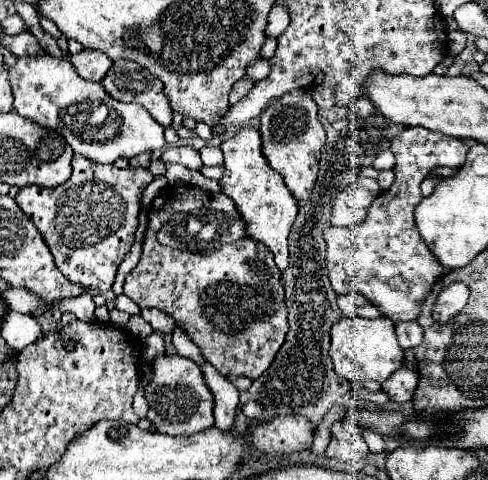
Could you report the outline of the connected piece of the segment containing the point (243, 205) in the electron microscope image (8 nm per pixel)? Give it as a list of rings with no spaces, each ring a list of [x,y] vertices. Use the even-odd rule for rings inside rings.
[[[241,128],[235,136],[221,144],[221,150],[223,150],[223,156],[225,156],[225,172],[223,172],[221,180],[219,180],[219,186],[221,186],[223,194],[227,194],[235,202],[235,206],[237,206],[237,210],[239,210],[243,222],[245,222],[247,236],[255,238],[257,242],[263,242],[275,254],[275,264],[283,272],[287,268],[287,258],[289,258],[289,254],[287,254],[287,236],[289,236],[291,224],[297,218],[297,200],[293,200],[293,194],[285,188],[281,176],[277,176],[277,172],[273,172],[269,168],[269,164],[265,164],[265,156],[261,156],[259,130]]]

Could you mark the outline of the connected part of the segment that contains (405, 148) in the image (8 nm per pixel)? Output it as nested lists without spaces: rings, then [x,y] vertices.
[[[405,128],[397,138],[393,138],[391,152],[397,158],[393,186],[373,200],[367,218],[361,224],[329,224],[323,232],[323,240],[327,244],[327,276],[337,294],[363,294],[385,318],[393,322],[419,318],[421,302],[445,272],[415,226],[413,212],[423,200],[419,186],[433,168],[447,166],[457,170],[465,162],[467,150],[469,146],[459,138],[429,132],[425,128]]]

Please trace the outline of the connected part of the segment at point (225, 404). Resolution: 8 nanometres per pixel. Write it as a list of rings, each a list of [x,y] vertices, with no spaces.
[[[203,362],[199,364],[199,368],[215,400],[215,408],[213,408],[215,426],[219,426],[221,430],[231,430],[235,420],[235,408],[239,404],[237,388],[225,376],[221,376],[213,364]]]

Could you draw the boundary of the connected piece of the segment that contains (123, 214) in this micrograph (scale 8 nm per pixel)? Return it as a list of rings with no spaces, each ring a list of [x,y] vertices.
[[[73,156],[73,174],[71,180],[61,188],[23,188],[17,194],[17,204],[31,218],[31,222],[41,232],[45,244],[49,246],[59,272],[69,280],[85,288],[105,292],[113,286],[119,264],[135,242],[135,230],[139,224],[141,210],[141,192],[153,180],[153,174],[147,168],[129,166],[125,170],[111,164],[93,164],[83,156]]]

